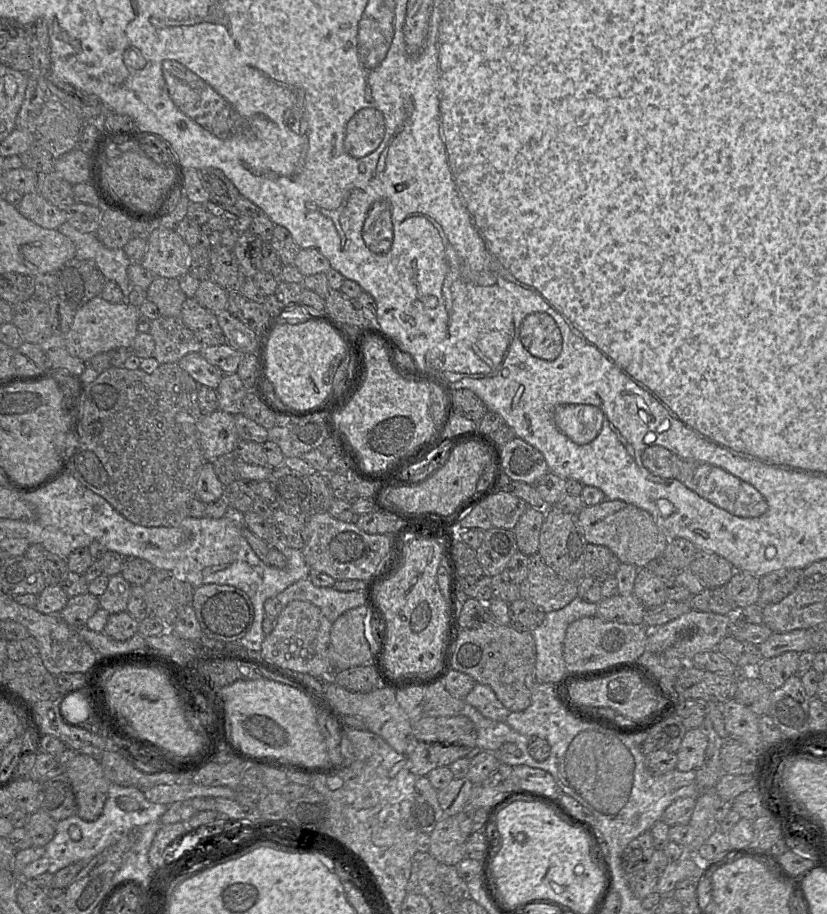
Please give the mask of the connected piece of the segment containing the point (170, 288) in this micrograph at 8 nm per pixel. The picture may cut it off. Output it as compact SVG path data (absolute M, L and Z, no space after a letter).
M155 277L146 291L147 300L157 306L161 316L181 317L182 305L187 297L179 279Z

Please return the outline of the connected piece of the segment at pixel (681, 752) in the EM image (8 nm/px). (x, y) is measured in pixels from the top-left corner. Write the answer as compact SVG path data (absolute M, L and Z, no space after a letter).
M700 728L687 729L676 752L676 769L685 772L696 770L702 763L707 745L707 736Z

